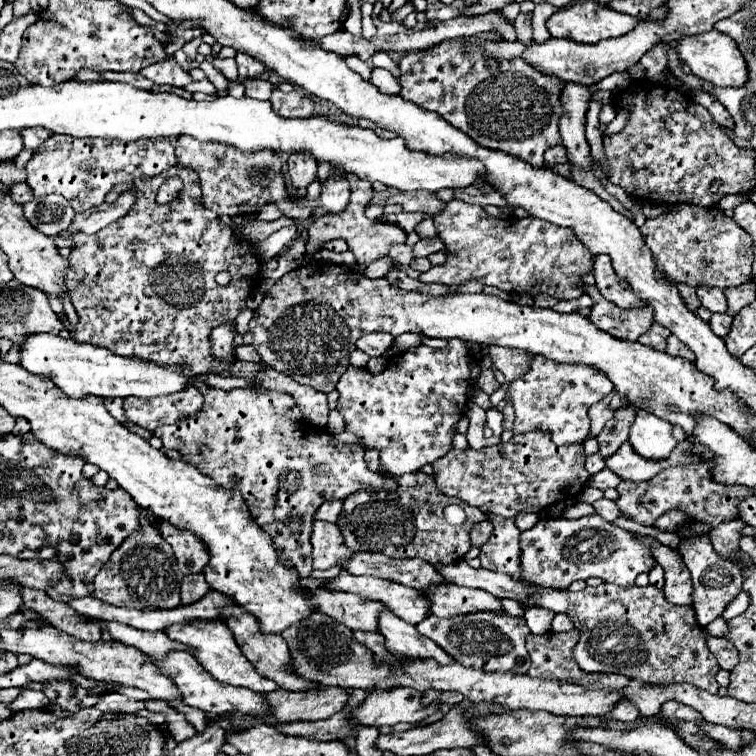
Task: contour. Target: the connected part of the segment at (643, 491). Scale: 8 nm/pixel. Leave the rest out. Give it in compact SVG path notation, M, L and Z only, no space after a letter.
M693 462L693 464L687 464L687 466L669 466L669 468L661 470L657 476L653 476L651 480L645 480L645 482L629 482L629 480L625 480L625 482L621 482L617 486L617 492L619 492L617 506L621 508L623 516L627 516L627 518L631 518L635 522L641 522L645 526L651 526L667 510L679 508L689 516L689 520L693 520L693 522L709 522L715 528L715 526L719 526L723 522L729 522L729 520L737 518L735 506L739 506L739 498L753 496L753 490L747 490L745 486L723 486L723 484L717 484L715 480L711 480L711 464L709 462Z

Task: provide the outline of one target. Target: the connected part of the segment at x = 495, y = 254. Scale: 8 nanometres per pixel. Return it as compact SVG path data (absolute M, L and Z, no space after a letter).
M453 200L445 204L443 214L433 218L437 226L437 234L451 246L451 254L443 266L433 266L431 270L419 276L421 282L439 282L439 284L465 284L469 280L477 280L483 286L495 286L509 294L549 294L559 300L573 300L583 294L579 282L583 282L583 274L593 268L593 254L575 238L573 230L555 226L551 222L543 222L535 216L531 218L491 218L477 204L467 204L461 200Z

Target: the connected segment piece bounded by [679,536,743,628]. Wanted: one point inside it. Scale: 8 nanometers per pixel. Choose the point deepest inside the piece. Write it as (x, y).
(716, 580)

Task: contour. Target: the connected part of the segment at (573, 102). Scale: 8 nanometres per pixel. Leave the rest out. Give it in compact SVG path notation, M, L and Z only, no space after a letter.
M565 84L561 90L563 116L559 120L559 132L569 154L569 162L579 168L591 168L589 144L585 140L585 114L589 110L591 90L585 86Z

